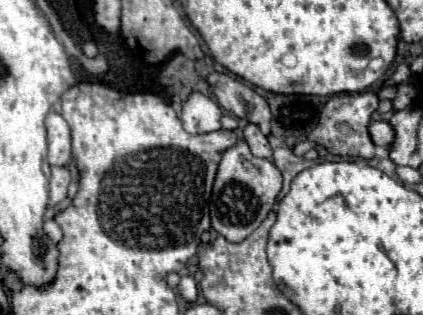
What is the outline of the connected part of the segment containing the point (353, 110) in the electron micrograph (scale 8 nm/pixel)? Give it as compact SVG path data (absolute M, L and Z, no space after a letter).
M359 92L359 94L329 98L321 110L319 124L309 132L307 140L327 148L327 152L335 156L361 156L367 160L373 158L375 144L369 136L369 120L371 120L371 114L377 110L377 104L379 104L379 98L375 92Z

